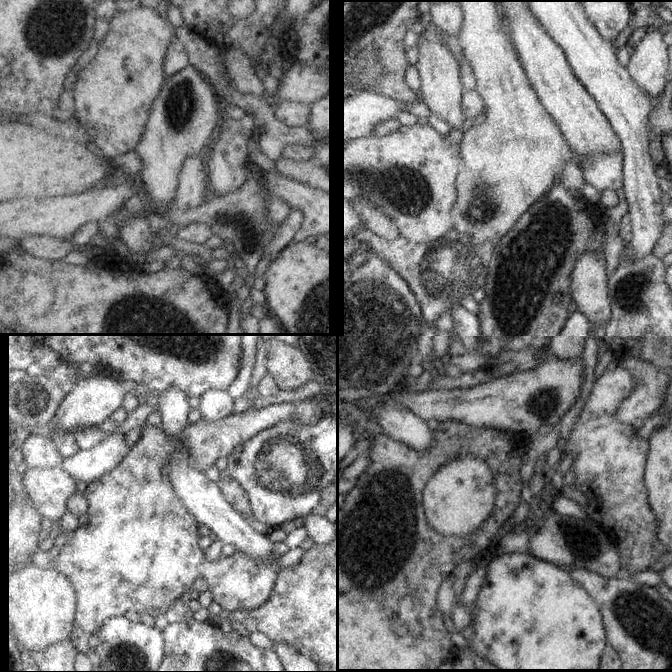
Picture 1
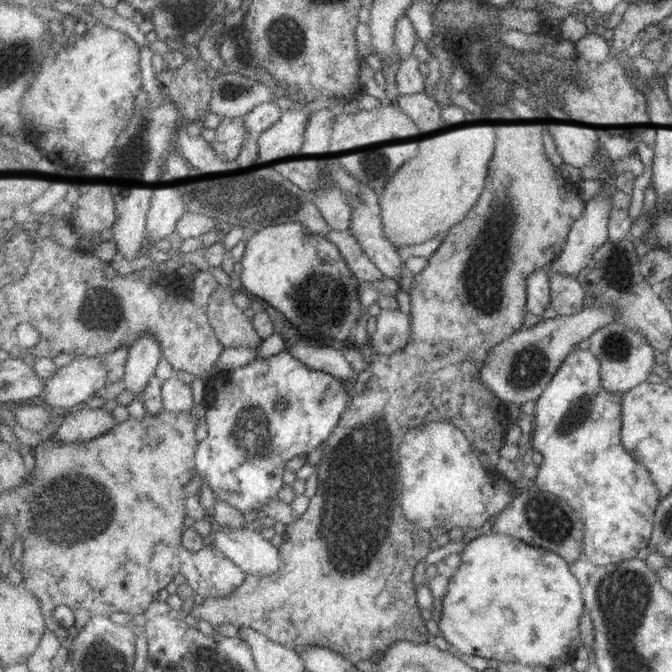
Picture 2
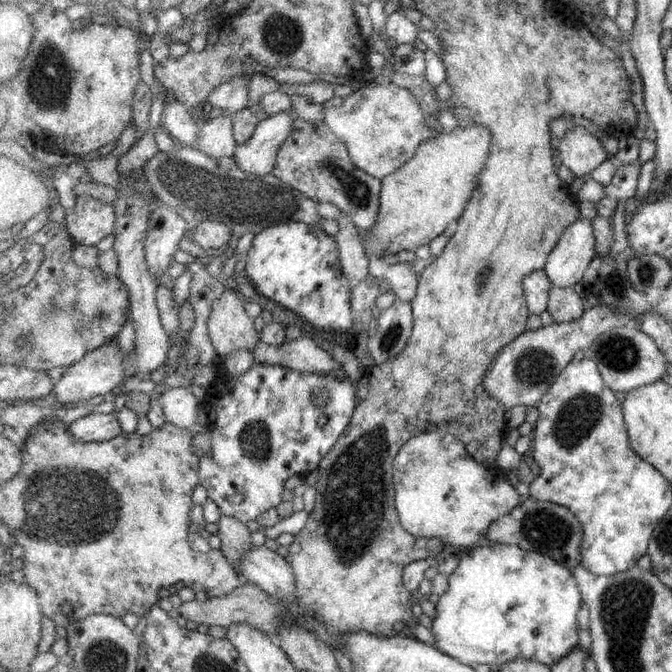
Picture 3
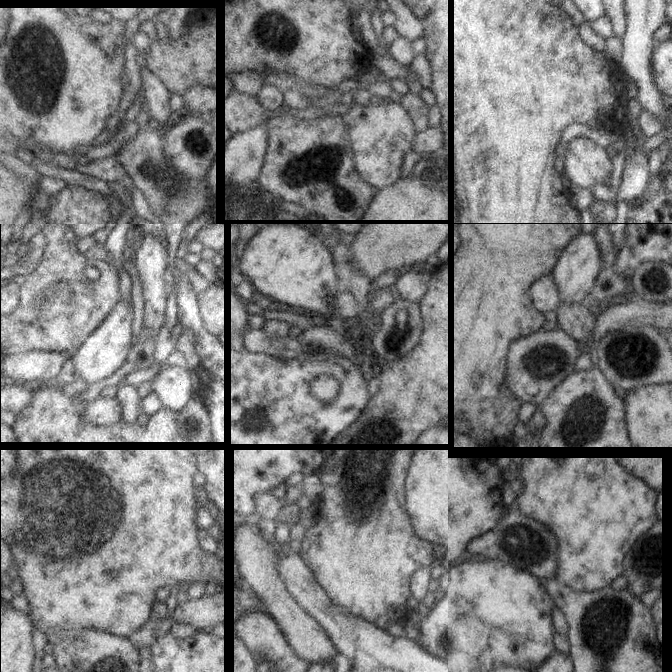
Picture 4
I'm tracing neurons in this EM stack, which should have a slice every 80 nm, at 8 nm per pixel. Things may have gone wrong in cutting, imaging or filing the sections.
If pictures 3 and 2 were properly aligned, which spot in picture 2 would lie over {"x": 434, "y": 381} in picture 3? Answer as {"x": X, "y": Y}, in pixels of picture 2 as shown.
{"x": 435, "y": 371}

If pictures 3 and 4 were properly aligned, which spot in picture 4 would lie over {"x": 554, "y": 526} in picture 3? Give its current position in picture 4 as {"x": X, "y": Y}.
{"x": 539, "y": 539}

